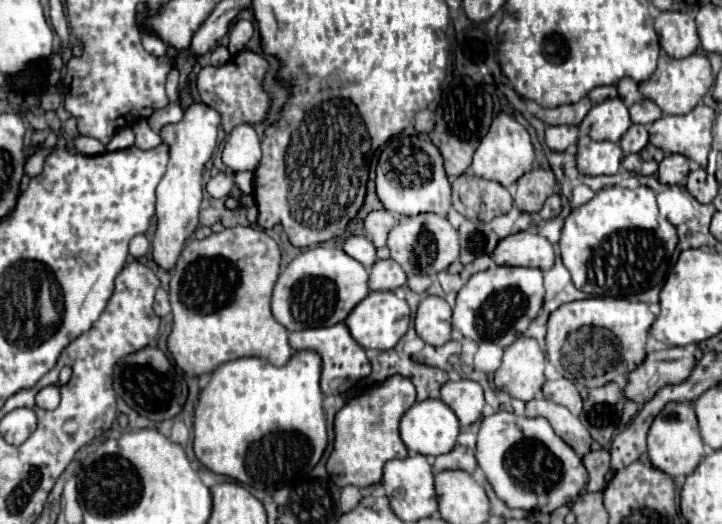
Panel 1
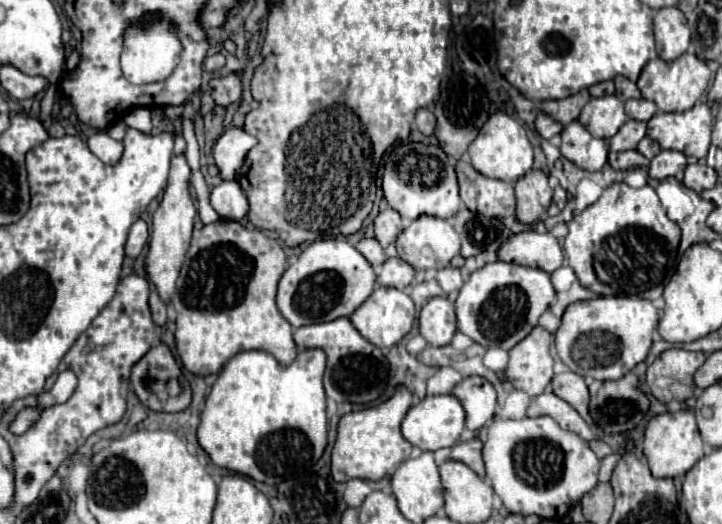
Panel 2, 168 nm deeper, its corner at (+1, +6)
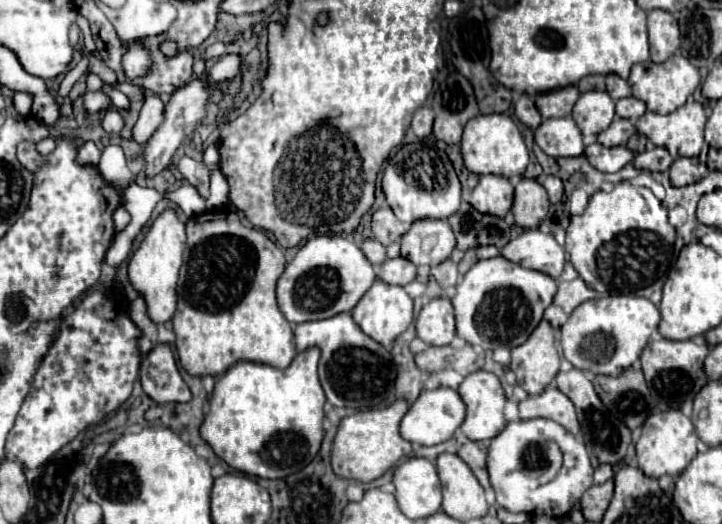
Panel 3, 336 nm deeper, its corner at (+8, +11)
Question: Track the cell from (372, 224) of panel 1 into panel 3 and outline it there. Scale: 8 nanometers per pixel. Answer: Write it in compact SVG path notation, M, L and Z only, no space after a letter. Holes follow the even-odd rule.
M383 205L381 209L377 209L373 213L373 223L371 223L371 229L373 229L373 235L379 243L383 243L385 247L391 245L393 241L399 241L399 237L403 233L407 233L409 225L407 223L401 223L389 205Z

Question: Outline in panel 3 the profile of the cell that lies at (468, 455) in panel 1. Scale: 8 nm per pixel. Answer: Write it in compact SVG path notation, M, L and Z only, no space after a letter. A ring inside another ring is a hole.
M467 441L459 449L459 457L473 469L479 483L491 493L489 473L487 473L487 443L485 441Z

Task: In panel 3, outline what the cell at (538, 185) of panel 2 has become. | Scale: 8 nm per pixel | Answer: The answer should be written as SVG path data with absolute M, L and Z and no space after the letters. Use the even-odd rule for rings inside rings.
M521 179L515 187L515 203L511 213L515 215L515 223L525 229L535 229L545 219L549 211L549 197L543 185L535 179Z

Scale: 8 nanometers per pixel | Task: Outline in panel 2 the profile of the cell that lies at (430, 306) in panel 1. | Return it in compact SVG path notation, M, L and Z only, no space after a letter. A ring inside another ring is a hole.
M430 298L418 316L418 328L424 340L432 346L450 344L456 332L454 304L448 298Z

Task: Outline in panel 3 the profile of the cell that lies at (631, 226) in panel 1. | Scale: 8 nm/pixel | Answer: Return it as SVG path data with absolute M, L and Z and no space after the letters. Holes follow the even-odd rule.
M621 181L611 193L597 191L585 213L571 217L565 251L587 287L599 293L637 293L669 271L673 243L675 229L667 221L667 207L651 189Z

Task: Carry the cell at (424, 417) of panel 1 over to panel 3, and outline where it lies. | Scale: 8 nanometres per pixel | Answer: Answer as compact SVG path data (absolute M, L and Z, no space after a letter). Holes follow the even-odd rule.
M439 387L433 391L421 391L419 399L409 407L407 415L401 421L401 437L419 445L437 445L449 441L455 429L463 423L463 419L465 419L465 405L455 389Z

